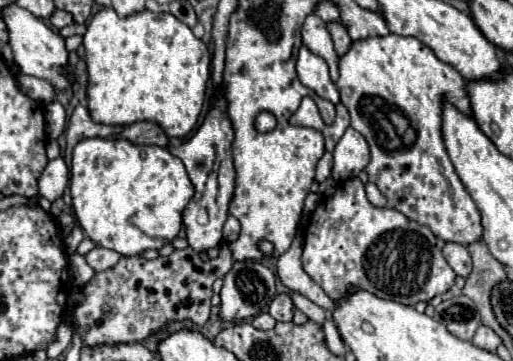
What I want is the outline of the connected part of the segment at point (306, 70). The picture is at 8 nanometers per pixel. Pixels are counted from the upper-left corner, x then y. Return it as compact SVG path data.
M307 47L299 49L297 75L299 75L299 81L305 87L313 89L319 97L329 99L331 103L339 103L339 91L329 77L329 67L327 67L325 59L311 53Z

